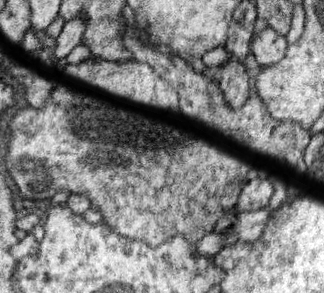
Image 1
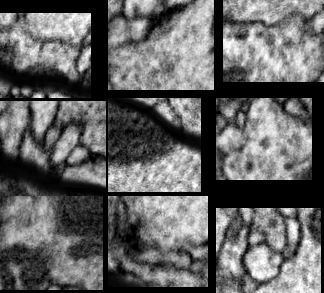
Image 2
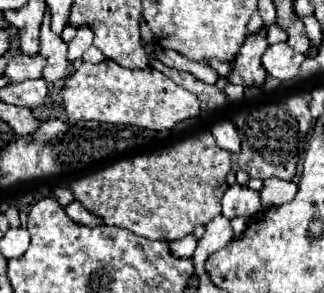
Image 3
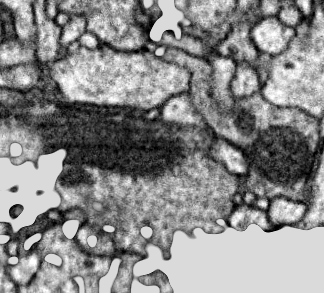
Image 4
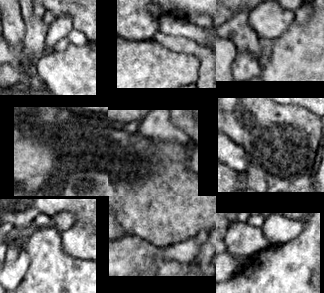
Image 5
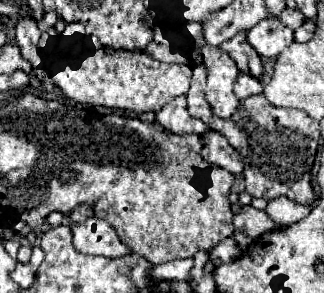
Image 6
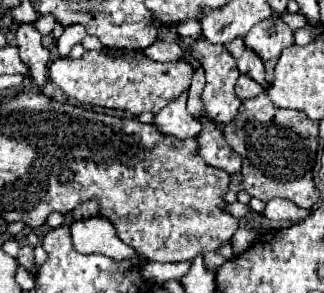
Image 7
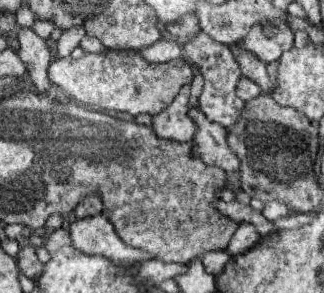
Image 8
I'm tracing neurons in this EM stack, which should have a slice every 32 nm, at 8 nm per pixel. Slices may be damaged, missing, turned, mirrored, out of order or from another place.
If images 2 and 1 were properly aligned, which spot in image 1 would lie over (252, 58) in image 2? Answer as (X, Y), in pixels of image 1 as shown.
(137, 276)

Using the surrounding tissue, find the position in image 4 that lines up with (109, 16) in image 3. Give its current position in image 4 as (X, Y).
(103, 1)

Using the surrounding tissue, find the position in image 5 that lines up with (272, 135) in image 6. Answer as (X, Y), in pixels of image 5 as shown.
(274, 131)

